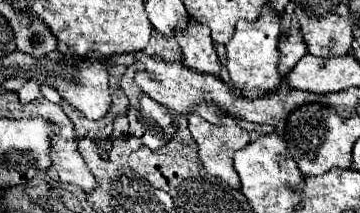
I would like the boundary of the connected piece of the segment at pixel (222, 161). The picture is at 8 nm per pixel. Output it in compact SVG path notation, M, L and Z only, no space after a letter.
M194 113L186 115L186 119L188 131L198 143L198 155L206 171L224 179L230 187L240 189L240 179L232 165L232 157L238 149L250 143L250 133L230 117L222 117L220 125L212 125Z

